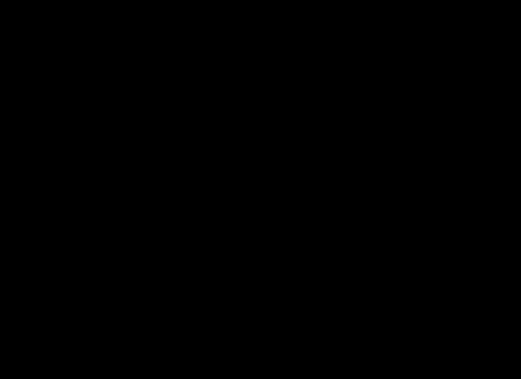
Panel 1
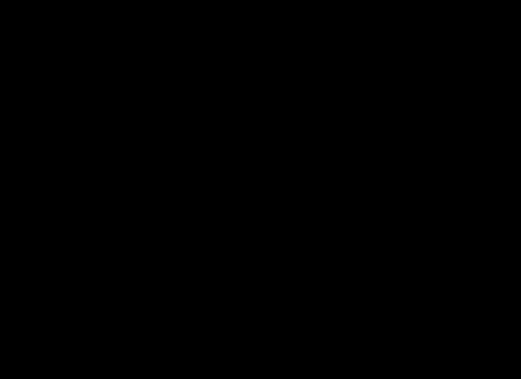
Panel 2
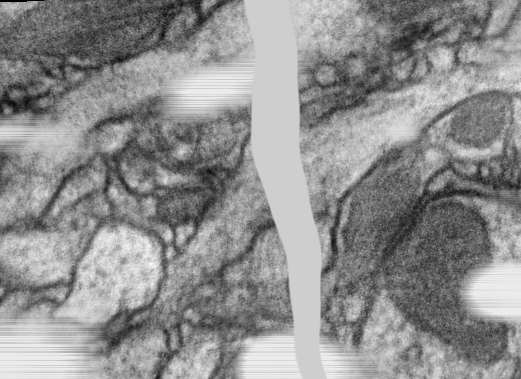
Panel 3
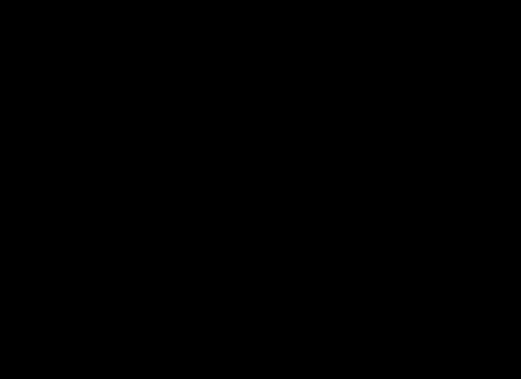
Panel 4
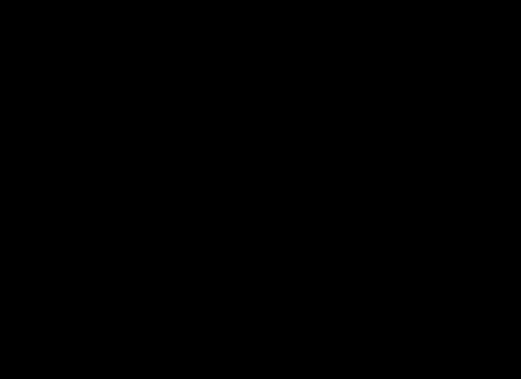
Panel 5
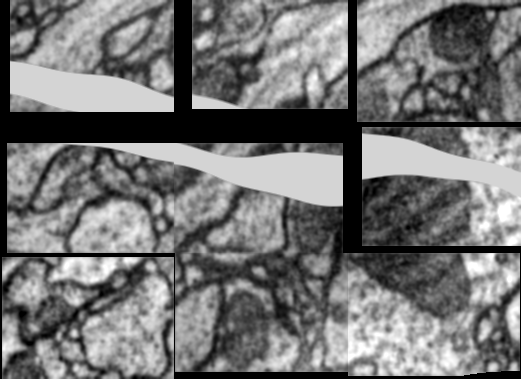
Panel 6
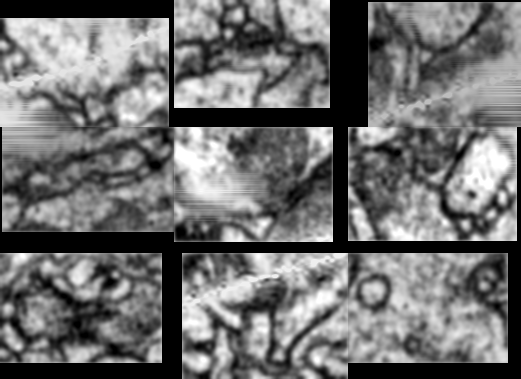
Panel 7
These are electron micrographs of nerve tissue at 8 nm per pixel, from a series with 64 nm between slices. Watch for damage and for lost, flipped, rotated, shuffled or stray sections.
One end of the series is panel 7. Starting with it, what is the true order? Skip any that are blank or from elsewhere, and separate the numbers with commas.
7, 3, 6

